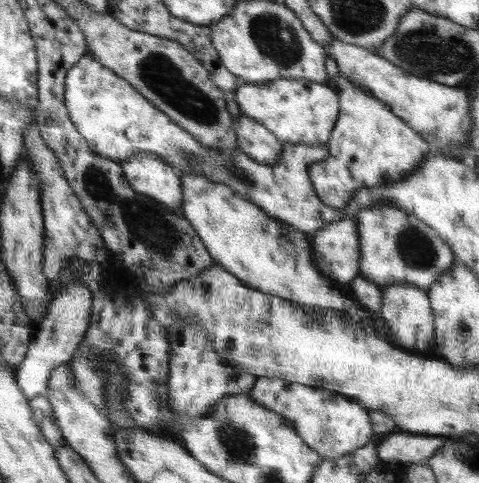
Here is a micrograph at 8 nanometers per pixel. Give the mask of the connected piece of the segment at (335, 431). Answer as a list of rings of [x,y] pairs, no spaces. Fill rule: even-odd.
[[[257,377],[248,395],[267,410],[286,418],[301,440],[322,459],[343,457],[375,438],[368,410],[335,390],[295,383],[288,379]]]

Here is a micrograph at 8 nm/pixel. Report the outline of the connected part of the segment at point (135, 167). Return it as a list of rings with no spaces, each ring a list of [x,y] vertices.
[[[140,153],[119,162],[132,189],[162,202],[170,210],[181,210],[182,181],[177,170],[157,155]]]

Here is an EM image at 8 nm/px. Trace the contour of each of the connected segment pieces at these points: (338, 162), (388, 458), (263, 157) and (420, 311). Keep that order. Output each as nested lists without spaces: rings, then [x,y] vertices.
[[[339,73],[326,84],[338,95],[340,114],[327,142],[329,157],[308,166],[308,175],[322,202],[340,210],[348,206],[352,193],[358,189],[384,187],[412,173],[424,161],[424,155],[432,150],[424,138],[396,116],[386,103],[366,94],[344,75]]]
[[[390,433],[388,436],[377,438],[378,457],[384,462],[397,464],[415,464],[424,462],[440,446],[444,445],[444,438],[428,435],[412,435],[411,433]]]
[[[241,114],[232,123],[237,147],[264,165],[274,165],[282,153],[284,142],[273,135],[261,122]]]
[[[394,283],[381,288],[381,294],[383,299],[379,315],[386,320],[390,334],[396,338],[393,346],[402,346],[401,350],[412,354],[427,354],[435,328],[434,313],[426,290],[408,283]]]

